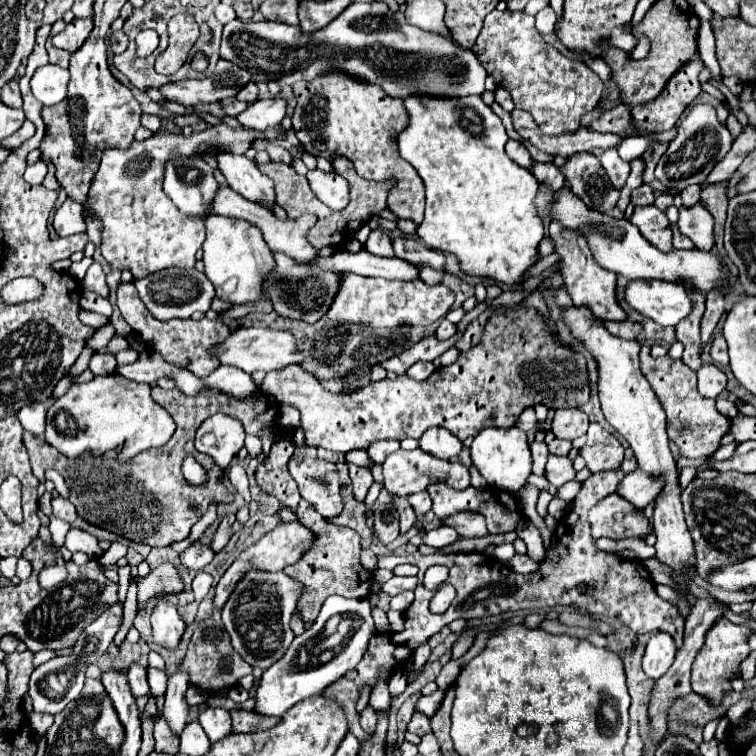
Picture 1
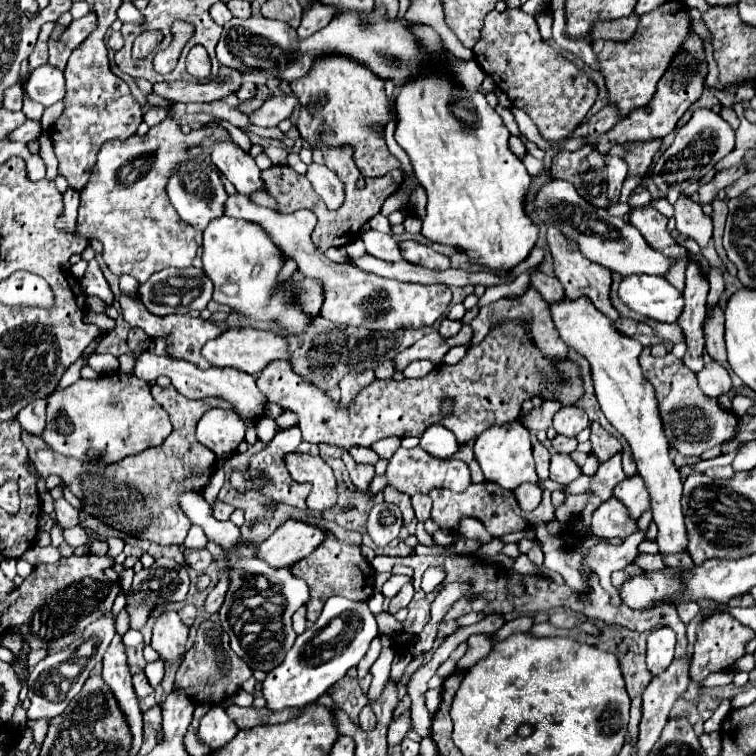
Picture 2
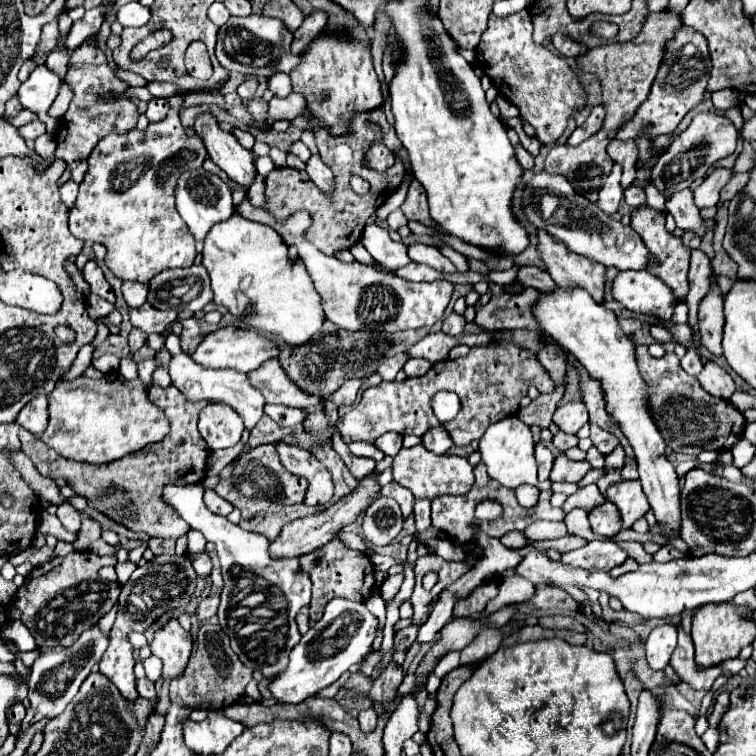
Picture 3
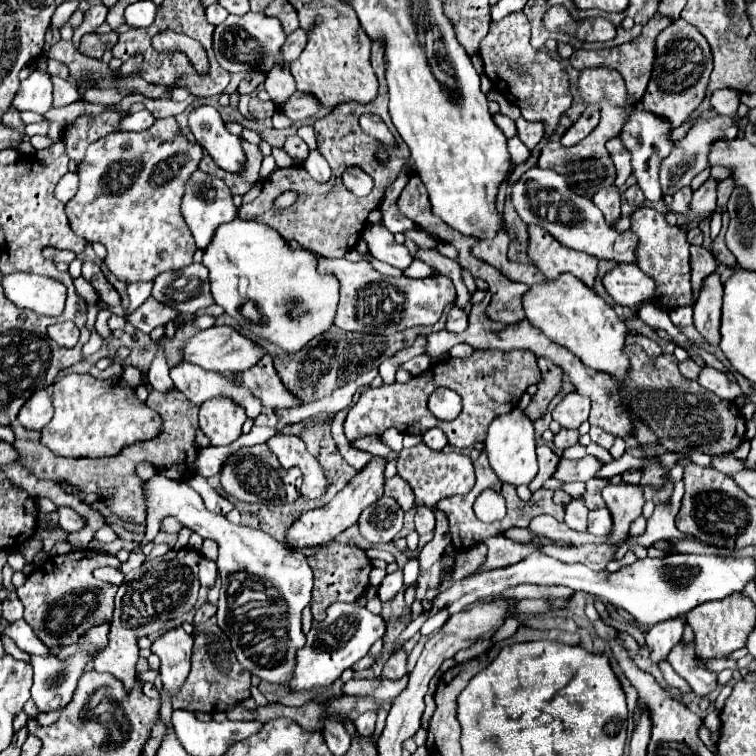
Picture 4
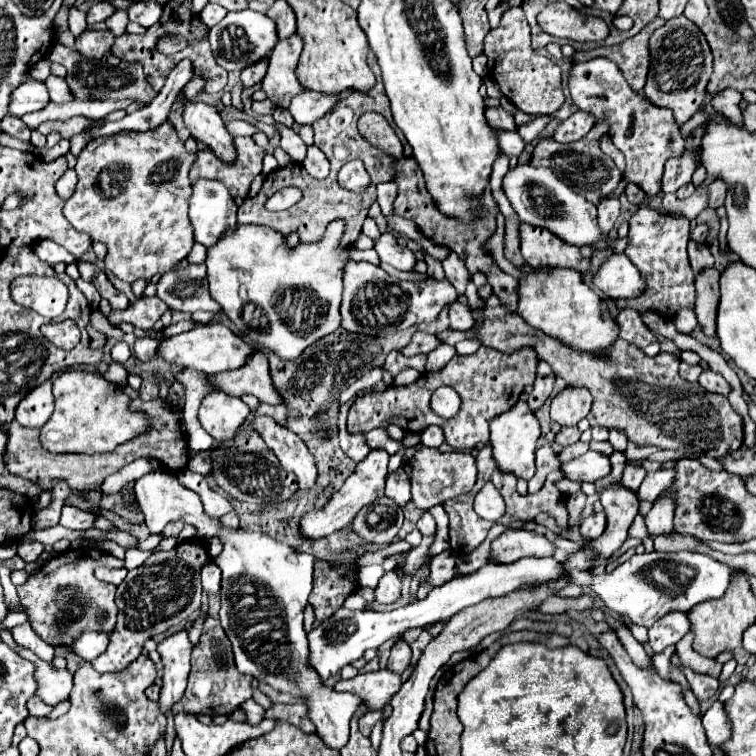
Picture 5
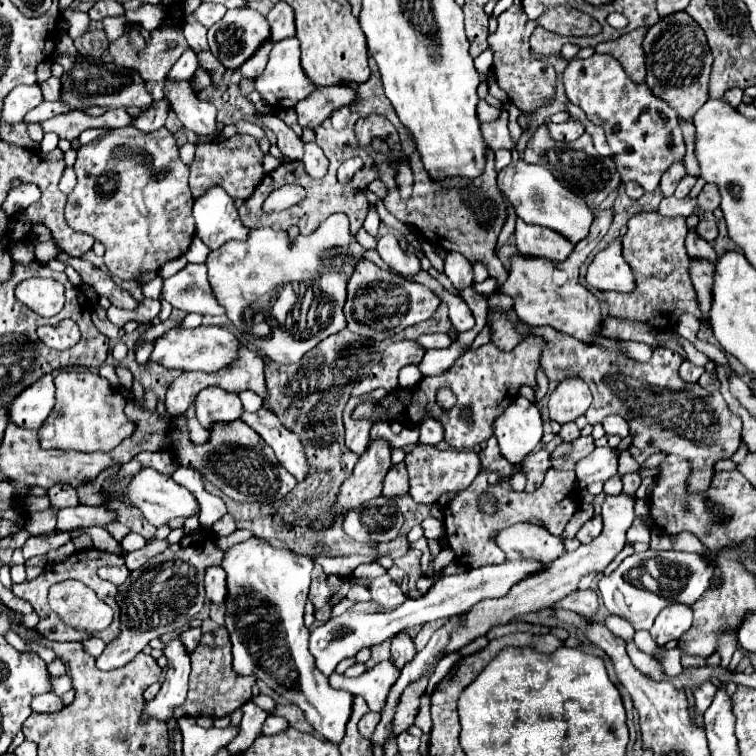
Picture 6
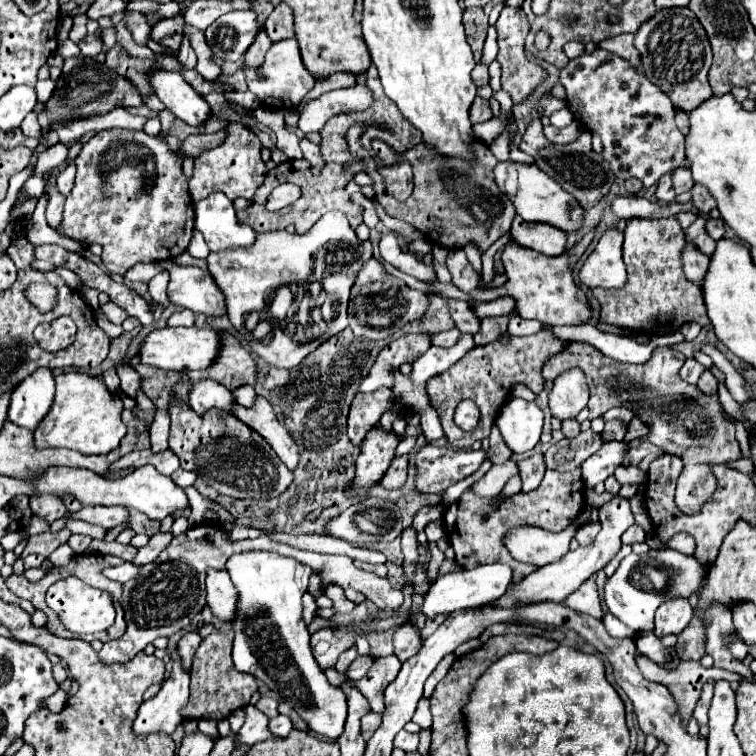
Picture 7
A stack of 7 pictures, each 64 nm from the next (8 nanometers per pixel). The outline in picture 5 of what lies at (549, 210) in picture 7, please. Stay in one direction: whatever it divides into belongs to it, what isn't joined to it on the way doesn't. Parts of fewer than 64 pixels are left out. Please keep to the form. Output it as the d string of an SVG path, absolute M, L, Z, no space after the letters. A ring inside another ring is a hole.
M516 164L514 168L510 168L506 172L506 176L502 180L502 188L504 188L504 194L508 196L512 208L516 210L520 222L546 228L546 230L554 232L558 238L562 238L564 242L574 244L574 246L582 246L582 244L590 244L594 248L612 246L616 252L624 252L626 238L618 238L612 244L608 244L608 238L602 236L602 232L598 232L598 226L596 226L596 206L590 204L580 194L572 192L564 182L560 182L554 176L554 172L550 168Z

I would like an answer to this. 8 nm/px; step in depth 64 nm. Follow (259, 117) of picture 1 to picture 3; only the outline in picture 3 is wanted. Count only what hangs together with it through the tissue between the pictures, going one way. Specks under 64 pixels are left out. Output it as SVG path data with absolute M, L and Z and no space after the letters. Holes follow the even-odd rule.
M292 92L286 98L272 98L268 102L268 118L266 124L272 124L274 120L294 120L296 116L302 116L306 112L306 96L300 96Z

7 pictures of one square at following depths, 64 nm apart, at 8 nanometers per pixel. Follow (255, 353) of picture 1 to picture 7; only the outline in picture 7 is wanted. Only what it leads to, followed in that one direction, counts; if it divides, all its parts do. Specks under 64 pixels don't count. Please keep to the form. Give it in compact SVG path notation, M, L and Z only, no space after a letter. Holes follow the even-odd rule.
M154 328L138 346L138 358L146 366L164 370L202 370L208 368L218 354L218 330L216 328Z

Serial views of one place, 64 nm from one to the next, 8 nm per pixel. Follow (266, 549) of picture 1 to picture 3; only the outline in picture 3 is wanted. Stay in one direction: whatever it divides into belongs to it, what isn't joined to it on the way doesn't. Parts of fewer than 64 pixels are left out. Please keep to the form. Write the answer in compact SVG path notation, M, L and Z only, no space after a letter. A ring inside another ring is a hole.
M372 472L370 476L366 476L366 480L358 480L356 490L352 490L350 494L342 496L338 502L334 502L332 506L328 506L322 512L314 512L306 518L294 520L290 524L286 524L280 532L280 536L270 544L270 554L272 556L284 556L284 558L292 558L292 556L302 556L308 554L324 544L328 544L332 538L336 538L340 534L340 530L346 524L356 522L358 514L364 512L364 508L368 508L368 504L372 504L376 498L380 496L380 484L378 484L378 472ZM214 594L214 596L208 596L206 600L202 600L200 608L196 610L196 616L198 616L200 620L214 616L214 614L216 614L216 608L218 608L218 600L220 600L220 596L218 596L218 594Z

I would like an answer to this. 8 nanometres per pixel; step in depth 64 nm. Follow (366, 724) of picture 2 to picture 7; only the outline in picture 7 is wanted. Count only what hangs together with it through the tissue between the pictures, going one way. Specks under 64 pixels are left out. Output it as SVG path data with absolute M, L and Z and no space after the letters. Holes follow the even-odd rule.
M368 712L362 718L362 736L364 736L364 740L370 740L370 736L378 730L380 722L382 722L382 714L376 714L376 712Z

